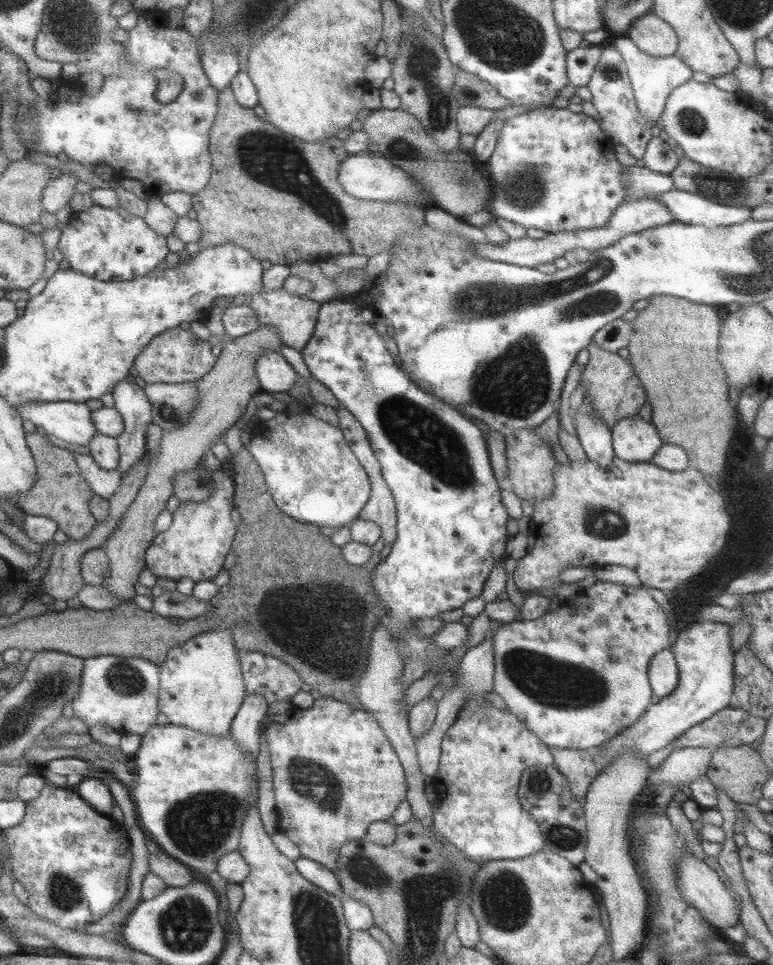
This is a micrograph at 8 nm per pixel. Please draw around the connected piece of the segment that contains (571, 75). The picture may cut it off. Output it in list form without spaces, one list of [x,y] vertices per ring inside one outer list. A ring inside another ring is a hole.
[[[594,44],[591,50],[568,52],[566,55],[566,77],[567,83],[578,87],[586,86],[595,64],[599,61],[599,51],[604,47]]]

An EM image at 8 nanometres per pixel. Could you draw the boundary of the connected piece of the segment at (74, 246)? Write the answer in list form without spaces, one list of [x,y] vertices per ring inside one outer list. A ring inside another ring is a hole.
[[[92,204],[83,212],[72,211],[59,230],[55,248],[69,264],[69,269],[103,282],[143,277],[163,262],[169,251],[166,237],[151,230],[141,217],[127,213],[119,205],[103,208]]]

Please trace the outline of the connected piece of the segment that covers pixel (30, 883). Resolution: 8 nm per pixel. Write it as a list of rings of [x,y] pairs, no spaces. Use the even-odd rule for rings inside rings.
[[[47,782],[41,793],[26,804],[21,822],[1,832],[8,843],[11,874],[25,888],[25,906],[32,916],[85,932],[83,926],[105,916],[124,898],[132,847],[125,829],[96,812],[74,789],[57,788]]]

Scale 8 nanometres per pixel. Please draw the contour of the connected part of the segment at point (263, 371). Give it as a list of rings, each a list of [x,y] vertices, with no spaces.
[[[263,351],[257,357],[255,368],[261,391],[265,393],[286,393],[297,380],[291,365],[277,351]]]

